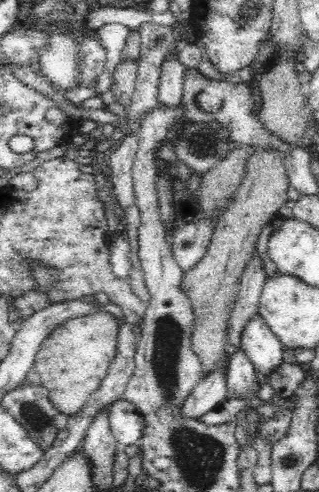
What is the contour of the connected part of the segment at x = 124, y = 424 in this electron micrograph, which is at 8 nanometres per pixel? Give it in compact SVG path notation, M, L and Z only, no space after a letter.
M124 398L115 400L107 414L111 433L116 437L118 448L124 450L129 444L136 444L143 435L143 419L136 405Z

